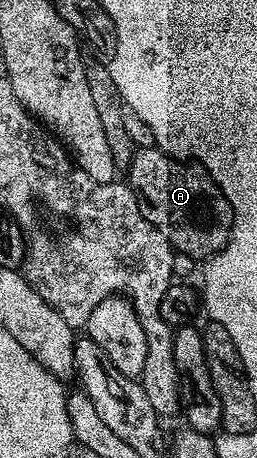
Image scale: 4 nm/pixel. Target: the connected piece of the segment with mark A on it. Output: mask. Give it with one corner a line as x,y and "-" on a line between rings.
137,148
126,170
126,183
132,188
132,194
138,199
142,215
158,230
177,254
207,259
220,253
232,234
232,208
222,195
222,191
213,183
212,178
200,168
199,164
177,161
160,149

